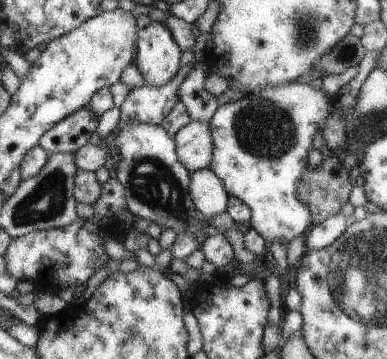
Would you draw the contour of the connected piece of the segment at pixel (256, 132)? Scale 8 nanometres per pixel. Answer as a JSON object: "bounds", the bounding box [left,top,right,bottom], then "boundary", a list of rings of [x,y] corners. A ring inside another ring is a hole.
{"bounds":[209,82,334,247],"boundary":[[[295,82],[271,85],[262,91],[248,94],[240,101],[219,106],[209,122],[214,138],[213,160],[210,167],[221,179],[229,197],[243,201],[251,209],[250,227],[263,237],[267,247],[276,241],[288,244],[311,228],[310,210],[297,200],[296,190],[304,170],[308,167],[308,151],[313,146],[313,134],[322,131],[334,98],[326,99],[322,89],[319,91],[311,85]]]}

